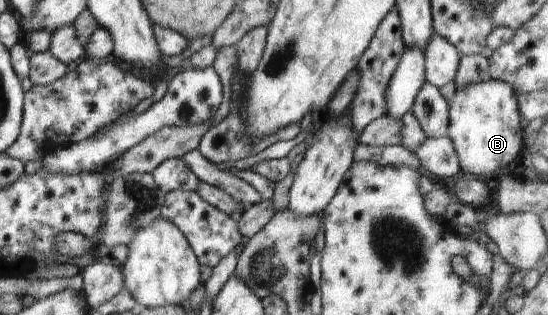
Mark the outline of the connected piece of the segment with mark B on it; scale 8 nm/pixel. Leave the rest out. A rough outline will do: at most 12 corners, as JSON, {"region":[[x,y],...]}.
{"region":[[492,78],[456,91],[448,137],[464,176],[493,175],[528,136]]}

